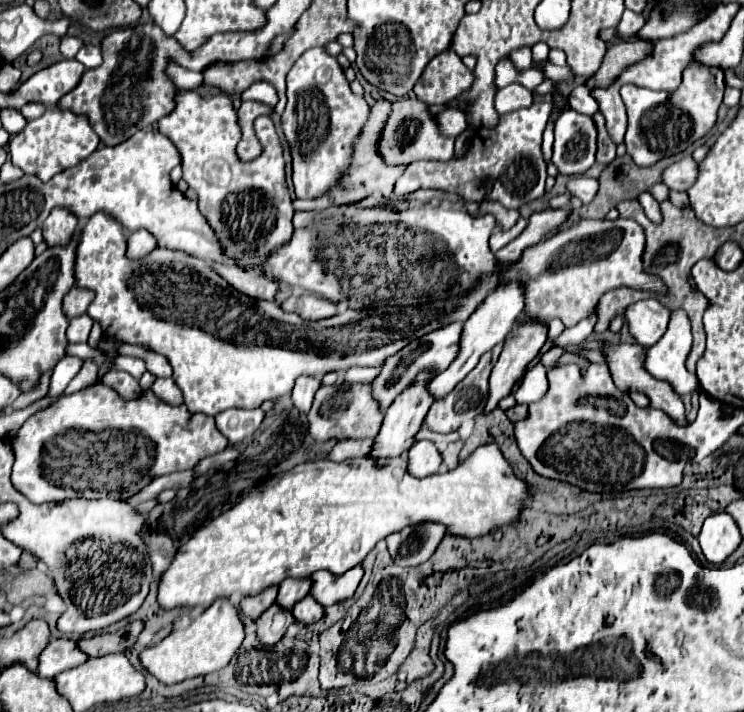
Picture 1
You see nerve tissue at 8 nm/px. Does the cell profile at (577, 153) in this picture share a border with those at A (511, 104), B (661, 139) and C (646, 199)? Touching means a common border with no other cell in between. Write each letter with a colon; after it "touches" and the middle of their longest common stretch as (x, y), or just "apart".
A: apart
B: apart
C: apart

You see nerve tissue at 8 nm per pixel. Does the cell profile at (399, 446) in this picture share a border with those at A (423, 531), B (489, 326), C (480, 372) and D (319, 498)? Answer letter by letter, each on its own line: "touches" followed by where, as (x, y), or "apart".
A: apart
B: touches (427, 388)
C: touches (427, 412)
D: touches (382, 458)

